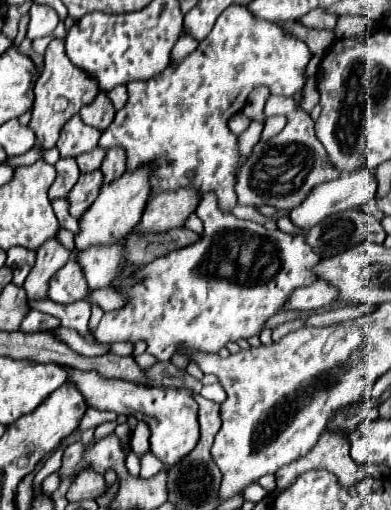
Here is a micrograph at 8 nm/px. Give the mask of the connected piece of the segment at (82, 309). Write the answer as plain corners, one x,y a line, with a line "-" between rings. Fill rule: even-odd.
30,301
30,307
58,317
62,327
76,329
88,343
98,343
98,341
94,341
92,331
88,329
88,319
90,319
88,301
78,301
72,305
58,305
54,301

